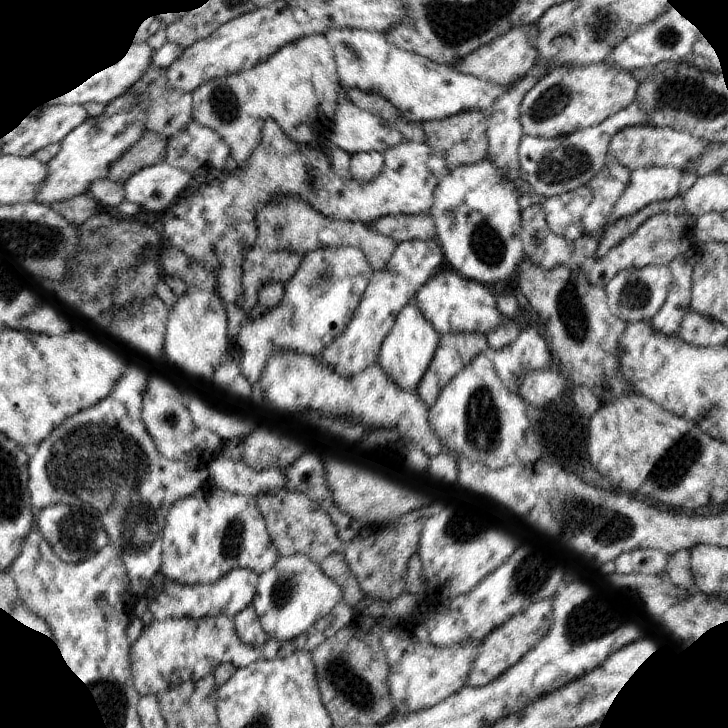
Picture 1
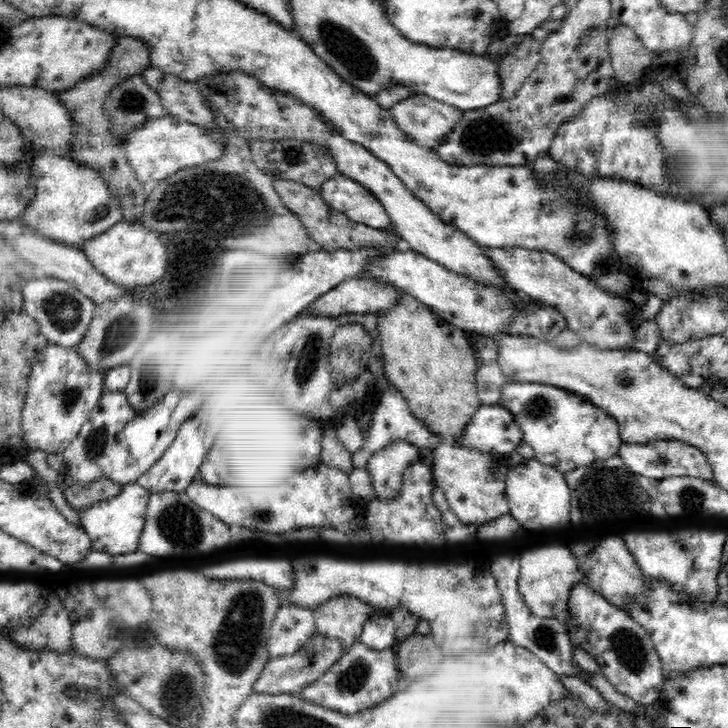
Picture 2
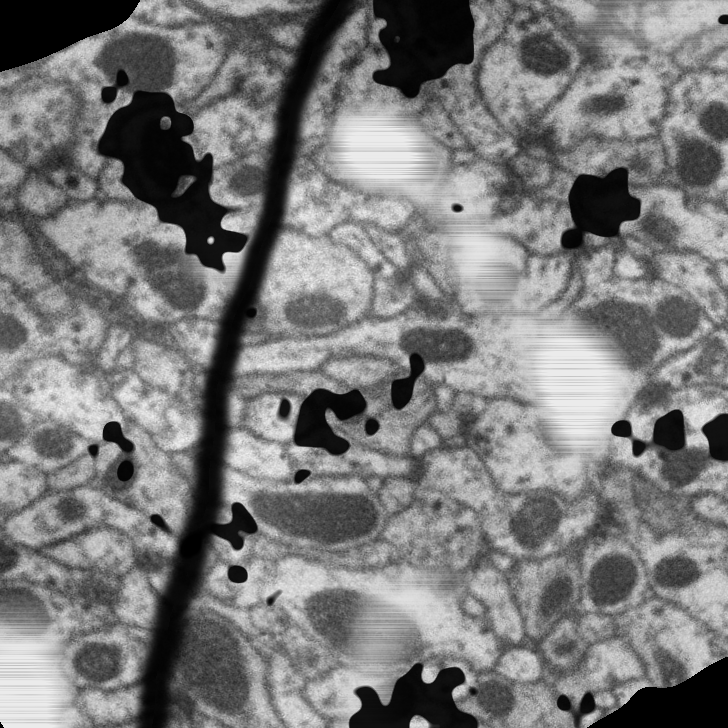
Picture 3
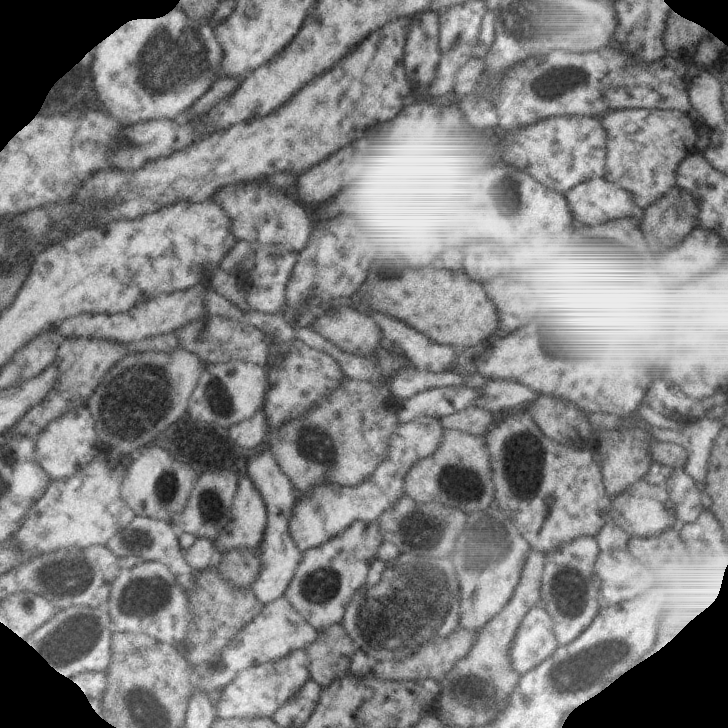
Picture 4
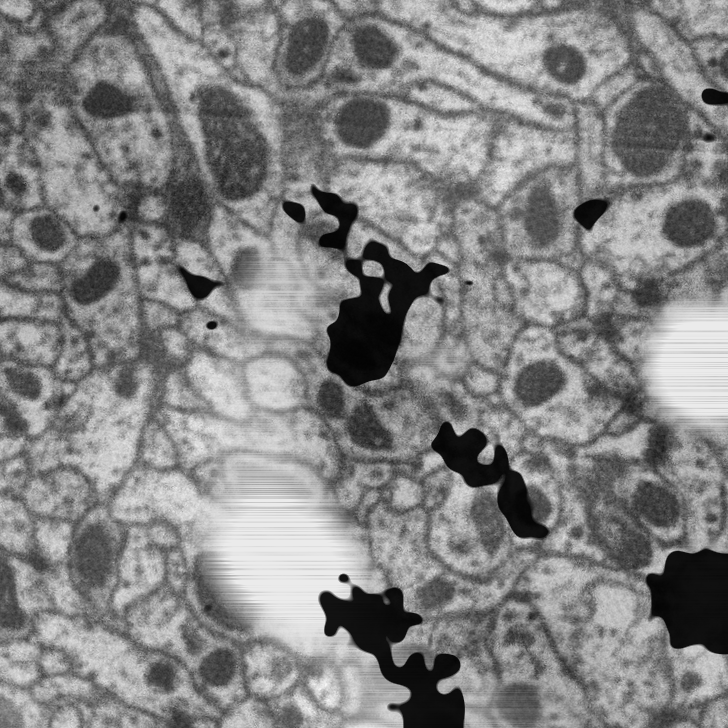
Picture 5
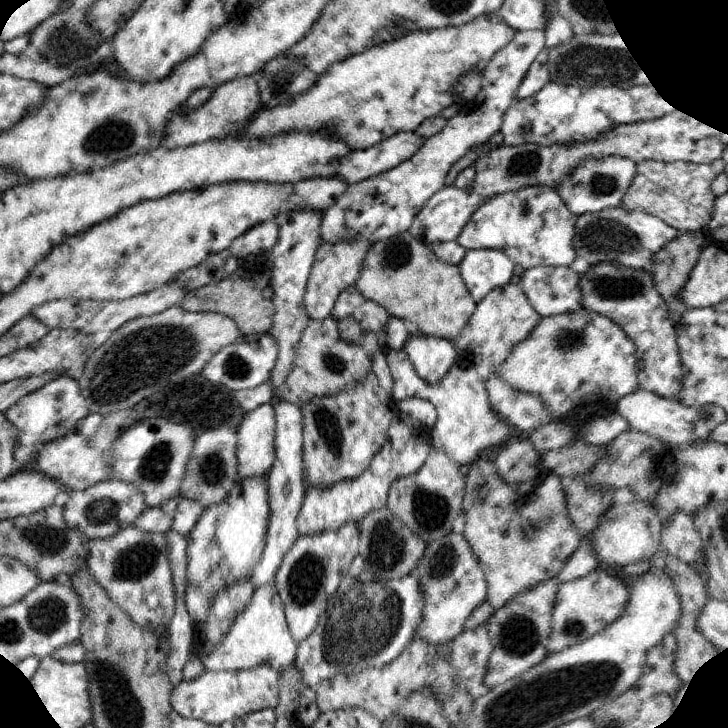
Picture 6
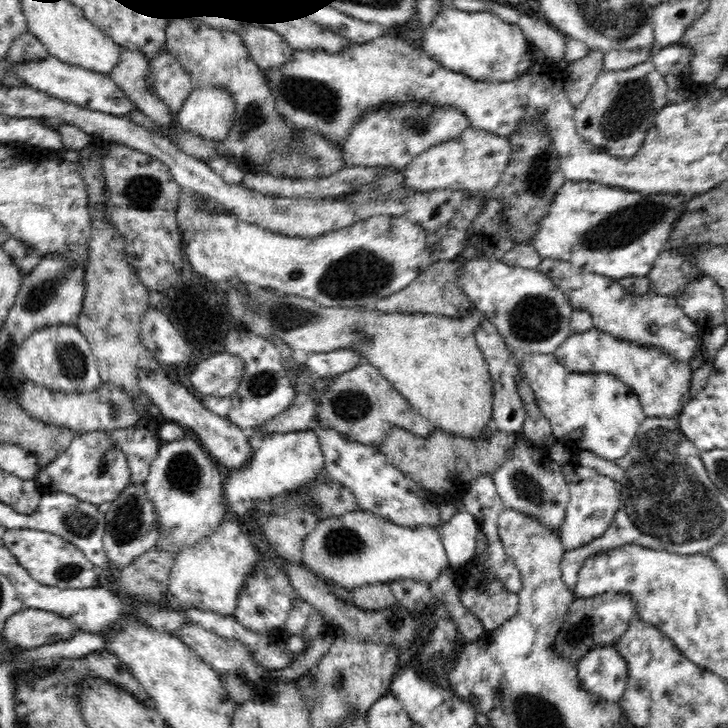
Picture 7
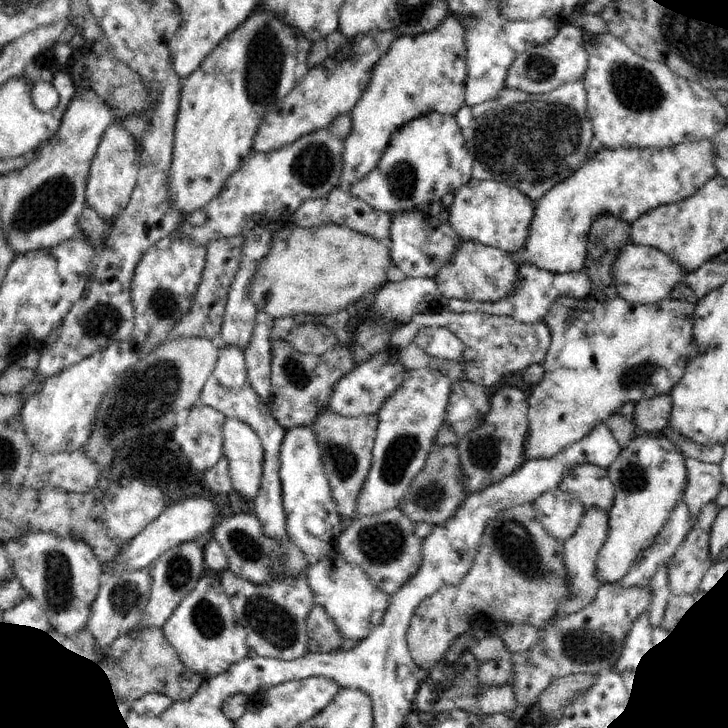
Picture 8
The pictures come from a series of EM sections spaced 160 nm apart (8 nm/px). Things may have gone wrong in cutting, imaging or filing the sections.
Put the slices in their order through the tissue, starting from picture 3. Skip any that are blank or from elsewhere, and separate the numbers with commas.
3, 5, 1, 7, 8, 2, 6, 4

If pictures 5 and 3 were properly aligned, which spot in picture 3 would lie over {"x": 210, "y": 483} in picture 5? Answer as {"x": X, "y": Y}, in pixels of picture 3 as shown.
{"x": 267, "y": 538}

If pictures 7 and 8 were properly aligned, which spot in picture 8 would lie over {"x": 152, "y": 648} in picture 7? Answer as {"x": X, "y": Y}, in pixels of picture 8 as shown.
{"x": 414, "y": 678}

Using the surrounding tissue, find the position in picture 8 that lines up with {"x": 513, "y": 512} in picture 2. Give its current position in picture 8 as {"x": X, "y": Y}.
{"x": 495, "y": 238}

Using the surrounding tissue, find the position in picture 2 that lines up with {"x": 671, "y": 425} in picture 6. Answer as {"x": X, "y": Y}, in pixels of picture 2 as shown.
{"x": 513, "y": 611}

